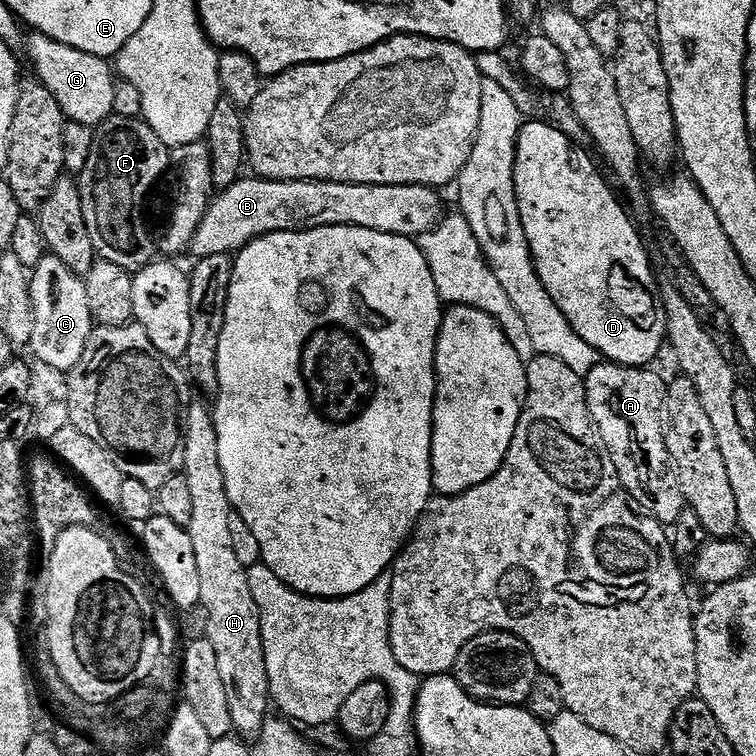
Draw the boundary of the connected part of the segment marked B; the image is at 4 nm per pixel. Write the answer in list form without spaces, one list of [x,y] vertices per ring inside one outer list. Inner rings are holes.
[[[249,176],[238,179],[228,188],[219,191],[209,203],[202,222],[192,239],[191,255],[200,259],[211,254],[231,255],[250,241],[276,232],[304,231],[322,226],[362,226],[366,230],[378,230],[382,234],[418,238],[431,232],[440,223],[446,209],[440,205],[441,193],[421,184],[406,186],[378,186],[377,184],[347,184],[333,180],[266,180]]]

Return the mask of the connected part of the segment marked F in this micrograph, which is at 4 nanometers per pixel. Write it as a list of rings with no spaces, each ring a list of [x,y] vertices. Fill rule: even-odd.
[[[111,115],[95,129],[94,146],[90,146],[90,159],[86,162],[86,170],[78,174],[80,197],[82,198],[82,214],[86,214],[86,230],[90,230],[90,242],[94,242],[97,257],[106,262],[114,262],[114,266],[122,266],[130,273],[137,273],[154,260],[154,236],[148,233],[144,225],[144,212],[136,205],[160,179],[164,171],[170,168],[170,149],[158,138],[158,134],[147,120],[135,116]]]

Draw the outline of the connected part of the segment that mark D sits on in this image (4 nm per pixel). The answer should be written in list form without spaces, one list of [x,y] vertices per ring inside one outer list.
[[[536,120],[533,124],[525,123],[521,127],[514,158],[514,190],[518,202],[518,214],[538,278],[542,282],[542,286],[546,286],[546,294],[550,294],[554,306],[558,306],[558,310],[562,310],[562,314],[566,314],[566,322],[570,322],[570,326],[578,334],[578,338],[590,342],[590,346],[594,346],[594,350],[600,353],[605,361],[624,364],[628,368],[642,368],[651,365],[653,363],[651,360],[659,354],[660,347],[662,349],[665,347],[668,319],[664,313],[664,302],[658,288],[656,292],[656,276],[652,273],[652,264],[648,261],[644,240],[640,237],[639,230],[632,225],[633,217],[630,215],[629,209],[621,201],[621,205],[616,201],[617,193],[614,191],[613,185],[606,179],[605,173],[598,167],[597,161],[595,159],[592,161],[584,153],[585,149],[573,144],[572,140],[566,138],[566,134],[562,134],[555,124],[541,120]]]

